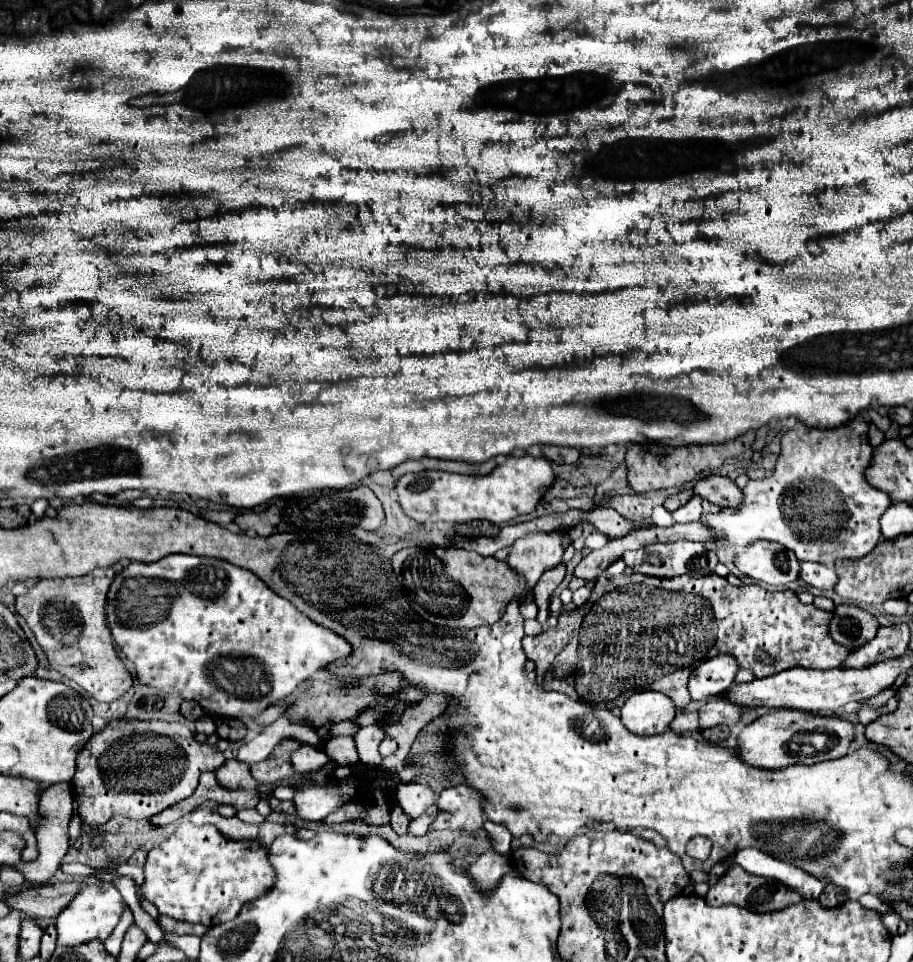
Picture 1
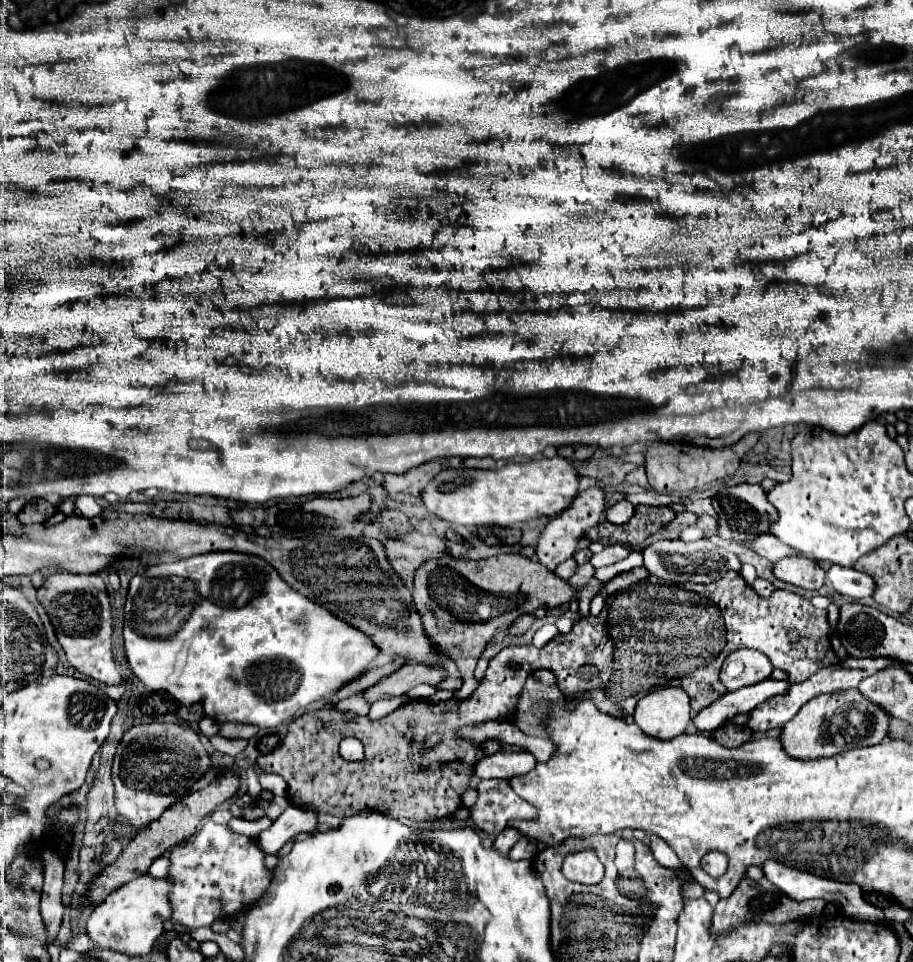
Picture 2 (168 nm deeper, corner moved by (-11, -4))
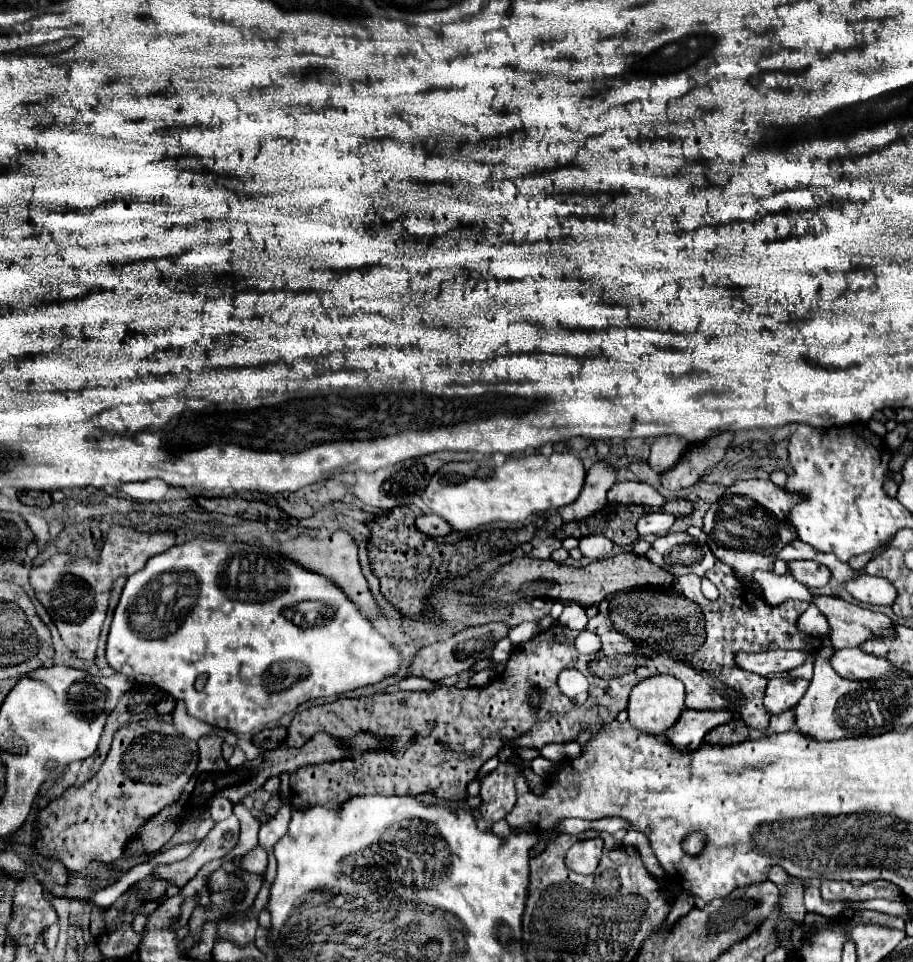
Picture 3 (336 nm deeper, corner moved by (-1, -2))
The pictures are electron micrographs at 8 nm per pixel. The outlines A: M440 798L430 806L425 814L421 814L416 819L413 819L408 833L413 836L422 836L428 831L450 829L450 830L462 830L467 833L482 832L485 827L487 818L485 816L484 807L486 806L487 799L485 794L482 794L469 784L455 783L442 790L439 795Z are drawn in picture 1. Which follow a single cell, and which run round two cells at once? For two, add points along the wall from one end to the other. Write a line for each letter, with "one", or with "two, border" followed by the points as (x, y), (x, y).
A: two, border (435, 803), (438, 807), (438, 812), (434, 821), (429, 826), (429, 830)

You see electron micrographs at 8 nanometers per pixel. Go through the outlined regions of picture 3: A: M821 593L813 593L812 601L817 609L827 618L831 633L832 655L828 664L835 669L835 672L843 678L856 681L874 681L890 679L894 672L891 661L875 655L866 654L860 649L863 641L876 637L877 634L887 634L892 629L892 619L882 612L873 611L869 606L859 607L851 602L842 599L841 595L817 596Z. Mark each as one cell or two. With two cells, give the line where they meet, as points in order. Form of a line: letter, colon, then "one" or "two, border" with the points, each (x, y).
A: two, border (859, 647), (845, 648), (832, 649)

